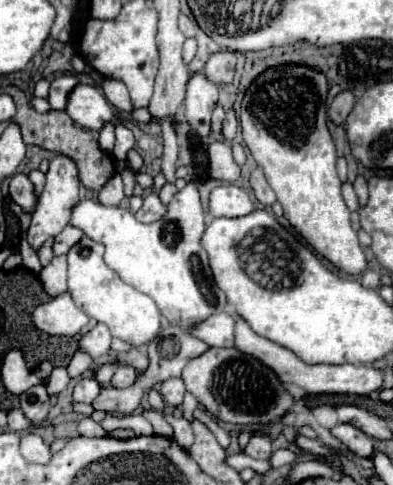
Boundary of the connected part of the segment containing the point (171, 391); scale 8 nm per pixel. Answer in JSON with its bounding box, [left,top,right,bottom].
[160,378,184,406]

